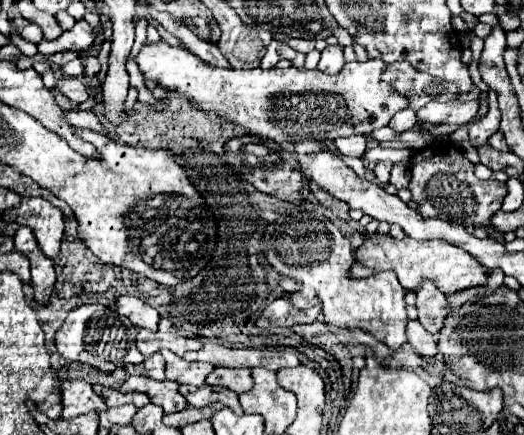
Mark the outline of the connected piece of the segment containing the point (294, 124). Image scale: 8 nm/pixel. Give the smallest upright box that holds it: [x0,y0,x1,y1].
[131,40,409,146]

